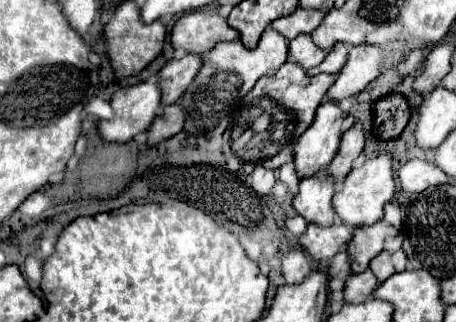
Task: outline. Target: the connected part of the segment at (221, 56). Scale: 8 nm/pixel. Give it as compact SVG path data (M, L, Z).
M267 27L263 31L259 45L255 49L247 49L239 39L219 43L209 53L203 55L203 67L199 71L199 77L193 81L193 85L187 89L187 93L179 99L179 105L183 105L185 109L239 107L243 97L253 89L253 85L259 77L275 75L275 71L279 71L279 67L287 59L287 53L289 53L289 39L279 35L271 27Z

